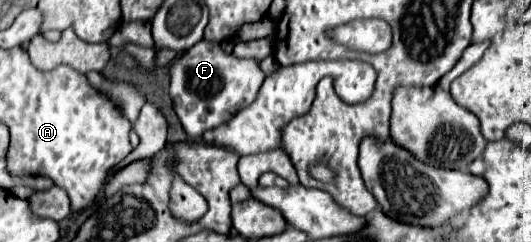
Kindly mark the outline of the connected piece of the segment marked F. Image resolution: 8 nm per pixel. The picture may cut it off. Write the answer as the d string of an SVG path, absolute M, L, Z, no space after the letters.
M201 40L193 48L189 48L179 60L175 60L169 68L171 72L171 98L173 106L183 106L185 132L189 138L201 138L207 130L213 130L225 122L229 122L235 112L247 108L263 84L265 76L259 68L257 60L243 60L229 56L221 50L219 42Z

